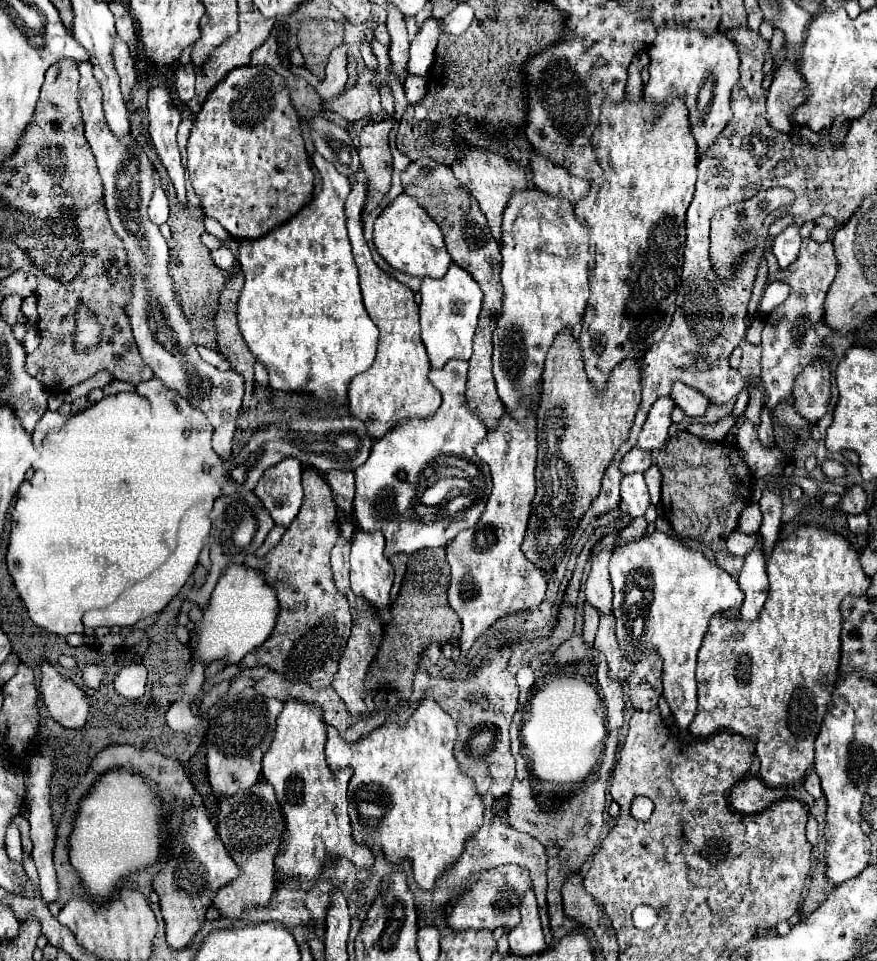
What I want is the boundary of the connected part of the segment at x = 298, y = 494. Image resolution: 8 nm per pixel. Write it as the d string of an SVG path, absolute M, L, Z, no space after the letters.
M287 457L279 465L269 467L255 487L255 493L263 501L265 509L271 513L275 523L283 527L293 521L303 501L301 471L301 463Z

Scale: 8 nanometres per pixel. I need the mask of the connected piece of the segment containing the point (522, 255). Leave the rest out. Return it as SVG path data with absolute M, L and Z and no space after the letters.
M537 187L517 189L511 195L509 205L503 213L503 237L501 237L501 285L503 285L503 311L497 319L493 333L493 377L497 393L505 403L505 409L513 419L523 421L531 403L531 395L537 389L543 373L543 361L555 335L565 327L577 329L579 319L589 299L587 285L587 259L589 259L589 237L587 229L577 221L575 207L563 197L549 197Z

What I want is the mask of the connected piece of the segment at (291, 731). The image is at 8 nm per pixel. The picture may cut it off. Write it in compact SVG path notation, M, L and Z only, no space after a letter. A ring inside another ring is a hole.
M287 697L287 701L283 703L283 711L277 717L277 733L273 737L273 743L263 757L263 779L273 785L287 824L275 857L275 867L277 871L289 877L299 875L311 881L319 877L323 861L327 857L339 855L353 861L357 867L365 867L365 869L373 865L371 849L353 841L353 833L351 833L351 821L347 815L347 783L351 779L351 769L341 769L335 773L329 769L329 765L325 763L325 741L327 741L327 725L323 721L321 709L317 709L317 705L309 705L305 701Z

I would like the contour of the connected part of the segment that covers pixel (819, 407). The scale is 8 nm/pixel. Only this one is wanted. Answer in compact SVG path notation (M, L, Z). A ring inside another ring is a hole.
M817 359L797 377L795 389L795 409L809 423L819 421L829 407L831 399L831 369L825 359Z

